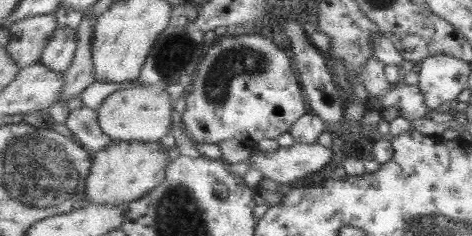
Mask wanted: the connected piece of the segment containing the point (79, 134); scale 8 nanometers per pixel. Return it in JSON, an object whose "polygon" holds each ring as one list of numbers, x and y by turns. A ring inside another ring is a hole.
{"polygon":[[83,105,71,111,66,125,74,132,75,137,94,153,108,148,111,142,115,142,115,139,105,132,99,113,93,108]]}

